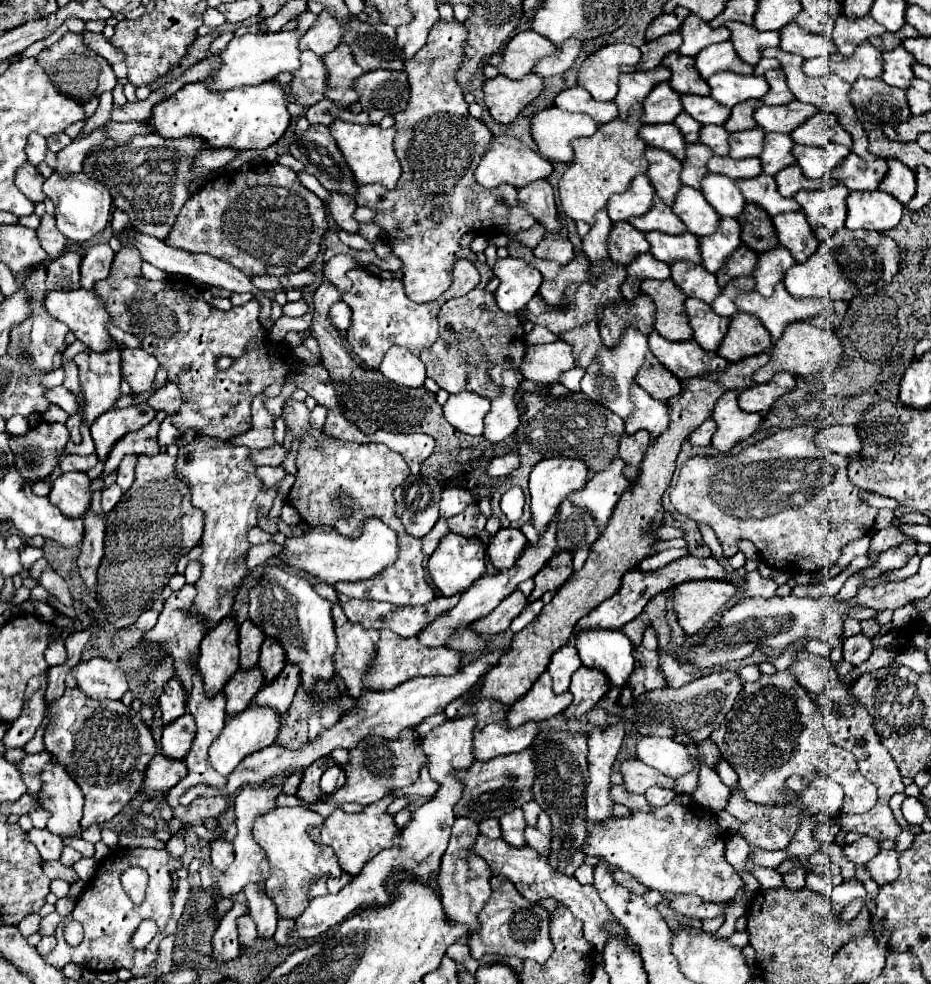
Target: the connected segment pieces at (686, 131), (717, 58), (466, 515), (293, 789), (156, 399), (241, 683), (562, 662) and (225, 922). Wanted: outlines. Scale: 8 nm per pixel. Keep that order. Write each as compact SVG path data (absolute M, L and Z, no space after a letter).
M680 112L680 114L676 116L674 124L680 128L680 132L682 132L682 136L684 136L686 142L690 142L690 144L692 144L692 142L698 142L700 128L702 128L700 122L696 122L694 118L690 118L686 112Z
M730 40L704 48L696 56L696 68L704 80L708 80L712 74L716 74L720 70L728 70L728 72L736 72L736 74L752 74L754 72L754 68L750 64L744 64L738 58Z
M472 504L462 514L448 518L448 526L450 526L450 530L454 534L466 536L466 538L478 538L484 532L486 516L482 516L480 510L478 510L478 506Z
M295 773L286 778L284 780L284 784L282 786L282 793L288 795L296 795L299 784L301 782L301 773Z
M168 382L164 384L162 388L158 388L150 398L148 398L148 404L154 408L154 410L164 410L168 414L174 414L180 410L180 404L182 404L182 392L176 384Z
M258 668L238 670L222 690L226 698L226 714L234 716L246 710L262 686L264 686L264 676Z
M562 646L550 660L548 664L548 672L554 680L554 692L556 694L564 694L568 692L570 686L570 678L572 674L580 668L580 656L576 652L574 646Z
M234 902L234 906L222 916L218 930L212 936L214 952L212 956L218 960L232 960L240 954L240 942L238 942L238 918L248 914L248 906L244 902Z

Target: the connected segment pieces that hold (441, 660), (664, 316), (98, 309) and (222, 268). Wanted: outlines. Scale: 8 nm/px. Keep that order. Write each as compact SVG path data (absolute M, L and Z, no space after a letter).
M380 630L378 642L378 658L374 660L368 680L368 690L392 690L404 680L412 680L418 676L452 676L460 668L460 652L450 648L424 648L416 638L402 638L390 630Z
M670 278L664 282L644 280L640 288L656 304L656 332L672 342L692 340L692 328L684 308L684 292L680 292Z
M80 288L80 290L72 290L72 292L48 292L44 304L46 304L46 310L50 312L50 316L64 322L76 334L76 338L82 340L90 350L108 352L112 348L112 338L106 328L106 324L110 322L110 316L108 316L108 310L104 310L104 304L102 304L100 296L96 294L96 290Z
M132 232L130 234L130 240L132 244L138 248L138 252L142 254L142 258L146 262L150 262L152 266L156 268L162 268L170 274L180 274L180 276L192 276L204 284L210 284L210 286L218 286L218 288L224 288L224 290L230 290L230 292L256 292L252 280L248 276L244 276L244 272L240 272L238 268L232 268L232 264L228 262L222 262L214 256L208 256L208 254L190 254L190 252L184 252L184 250L176 250L168 244L164 244L162 240L156 240L148 234L142 234L142 232Z

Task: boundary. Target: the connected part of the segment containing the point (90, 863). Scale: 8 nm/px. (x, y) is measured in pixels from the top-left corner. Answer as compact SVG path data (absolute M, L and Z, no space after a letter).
M84 858L74 864L74 870L82 880L90 880L90 876L94 876L94 872L96 872L96 866L98 866L96 858Z

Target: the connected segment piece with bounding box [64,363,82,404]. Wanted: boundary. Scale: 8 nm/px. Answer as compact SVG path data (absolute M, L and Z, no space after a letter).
M67 363L64 370L66 370L66 380L64 380L64 386L66 386L66 388L70 388L70 390L76 394L78 404L80 404L80 402L82 402L82 398L80 398L78 368L76 366L71 367L71 363Z

